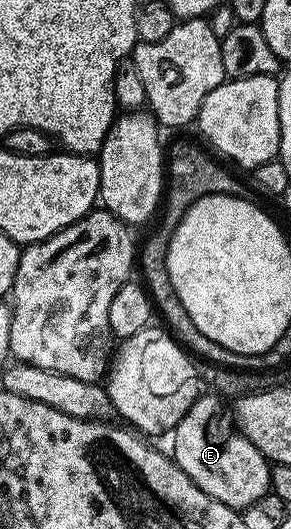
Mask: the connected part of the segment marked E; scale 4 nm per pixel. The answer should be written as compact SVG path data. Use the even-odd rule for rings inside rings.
M213 393L202 394L195 400L183 421L171 432L171 458L207 497L215 497L215 501L242 512L270 493L271 463L244 435L233 429L228 431L221 424L220 402L222 400Z

